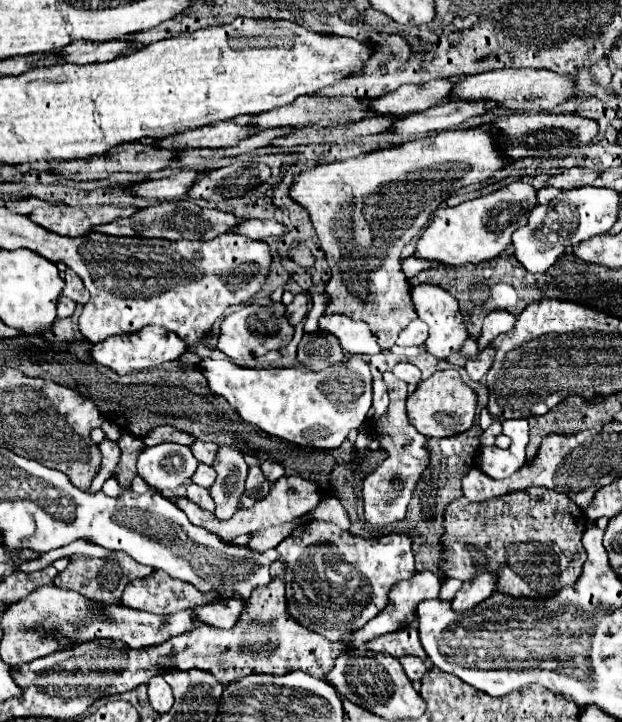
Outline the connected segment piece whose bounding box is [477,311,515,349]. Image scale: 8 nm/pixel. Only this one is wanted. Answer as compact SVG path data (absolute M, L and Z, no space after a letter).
M493 311L485 317L483 321L483 331L481 331L481 337L477 339L477 345L483 349L487 347L497 335L509 331L511 327L515 325L515 317L507 311Z

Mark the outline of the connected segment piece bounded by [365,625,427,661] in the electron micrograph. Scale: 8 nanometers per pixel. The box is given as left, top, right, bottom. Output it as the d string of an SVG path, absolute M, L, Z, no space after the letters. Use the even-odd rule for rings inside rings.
M413 625L403 627L401 631L395 631L395 633L387 633L383 637L377 637L377 639L365 643L365 647L371 649L371 651L389 653L391 657L415 655L415 657L421 657L423 661L427 661L427 653L423 651L423 647L419 643L419 633L415 631Z

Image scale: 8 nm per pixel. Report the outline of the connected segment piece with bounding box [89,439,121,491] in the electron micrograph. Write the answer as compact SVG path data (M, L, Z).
M105 439L103 443L99 443L99 449L101 449L101 453L103 453L103 465L101 465L99 475L95 477L93 485L89 487L91 491L99 491L99 489L103 487L103 483L113 475L115 465L117 465L117 461L119 461L119 457L121 457L121 451L119 451L119 447L117 447L115 441Z

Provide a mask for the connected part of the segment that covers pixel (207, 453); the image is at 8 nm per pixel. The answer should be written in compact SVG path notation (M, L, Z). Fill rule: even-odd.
M193 441L189 445L191 453L195 455L195 459L199 463L205 463L205 465L213 465L213 459L217 455L217 443L205 443L205 441Z

